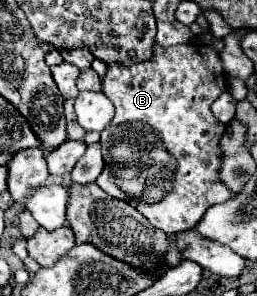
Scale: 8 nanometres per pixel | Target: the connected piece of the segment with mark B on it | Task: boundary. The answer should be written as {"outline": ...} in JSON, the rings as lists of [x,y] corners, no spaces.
{"outline":[[[177,44],[177,46],[169,46],[169,48],[161,48],[155,46],[153,48],[155,56],[153,60],[149,60],[149,64],[133,64],[133,66],[109,66],[105,78],[103,78],[103,94],[115,104],[115,118],[111,120],[109,128],[105,128],[105,132],[101,132],[101,148],[103,148],[103,160],[105,160],[105,168],[101,172],[101,176],[97,178],[97,184],[109,194],[115,196],[119,200],[125,200],[127,204],[131,204],[133,208],[137,208],[149,222],[151,226],[163,230],[165,234],[177,234],[177,232],[185,232],[191,230],[205,214],[205,210],[211,204],[217,202],[225,202],[229,200],[231,192],[229,188],[221,182],[219,172],[221,172],[221,136],[223,136],[223,126],[217,122],[217,118],[211,114],[211,104],[213,100],[217,100],[217,96],[221,96],[221,92],[227,90],[227,76],[223,70],[223,62],[219,52],[211,46],[211,44]]]}

